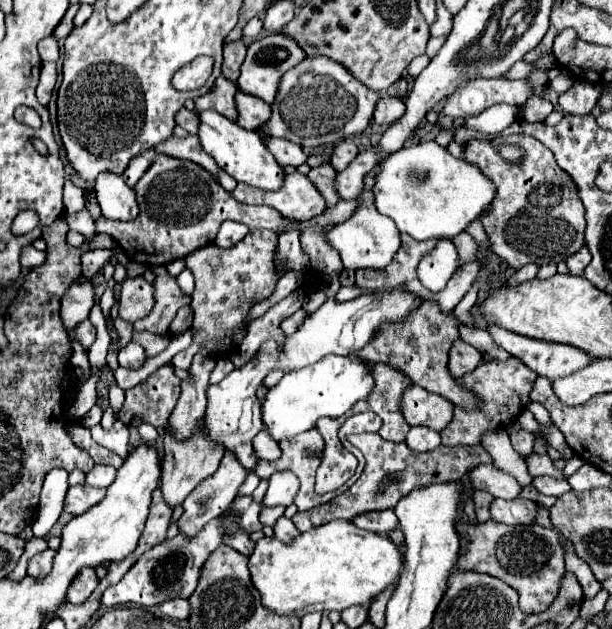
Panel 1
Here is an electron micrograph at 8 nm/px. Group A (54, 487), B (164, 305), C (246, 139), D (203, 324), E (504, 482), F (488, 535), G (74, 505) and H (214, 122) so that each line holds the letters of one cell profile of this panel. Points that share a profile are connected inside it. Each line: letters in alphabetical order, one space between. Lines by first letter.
A
B
C H
D
E
F
G

